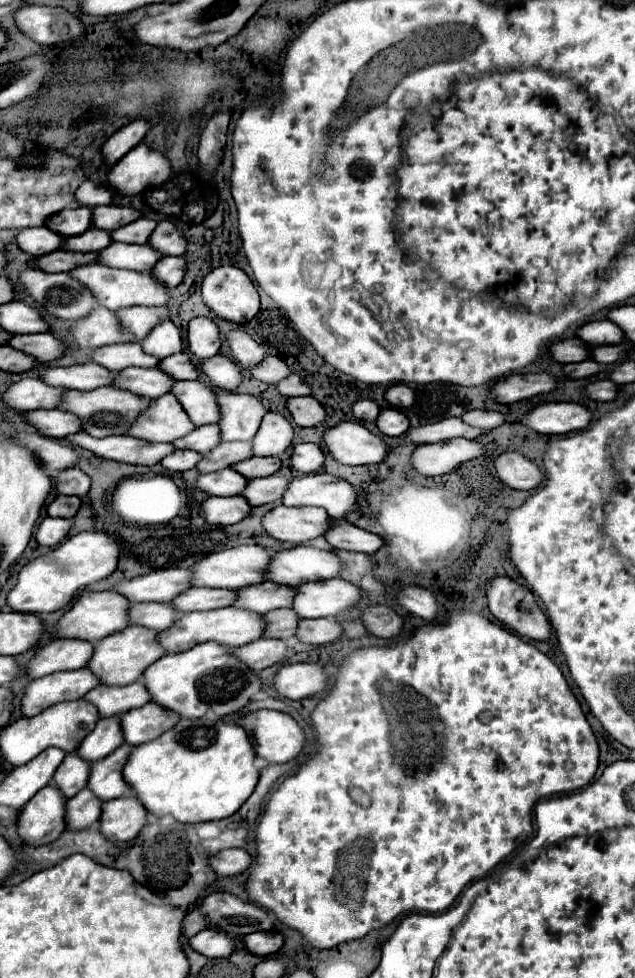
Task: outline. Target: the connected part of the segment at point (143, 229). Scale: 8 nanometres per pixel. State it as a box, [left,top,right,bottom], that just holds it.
[111,218,157,244]

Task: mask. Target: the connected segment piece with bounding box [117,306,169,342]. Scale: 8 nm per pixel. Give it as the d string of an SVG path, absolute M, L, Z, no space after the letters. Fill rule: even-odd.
M131 306L123 308L117 312L119 320L123 322L123 328L129 330L135 340L143 340L151 328L163 320L169 320L169 310L159 306L159 308L149 308L149 306Z

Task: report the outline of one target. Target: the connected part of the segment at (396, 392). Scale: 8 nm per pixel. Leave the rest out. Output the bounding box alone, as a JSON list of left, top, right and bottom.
[385,384,415,408]

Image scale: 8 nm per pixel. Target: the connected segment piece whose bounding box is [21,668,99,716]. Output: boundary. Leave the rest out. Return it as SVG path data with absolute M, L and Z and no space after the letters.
M89 668L49 674L29 682L29 686L25 688L21 710L25 716L37 716L47 706L53 706L57 702L83 698L95 686L99 686L99 680L91 676Z

